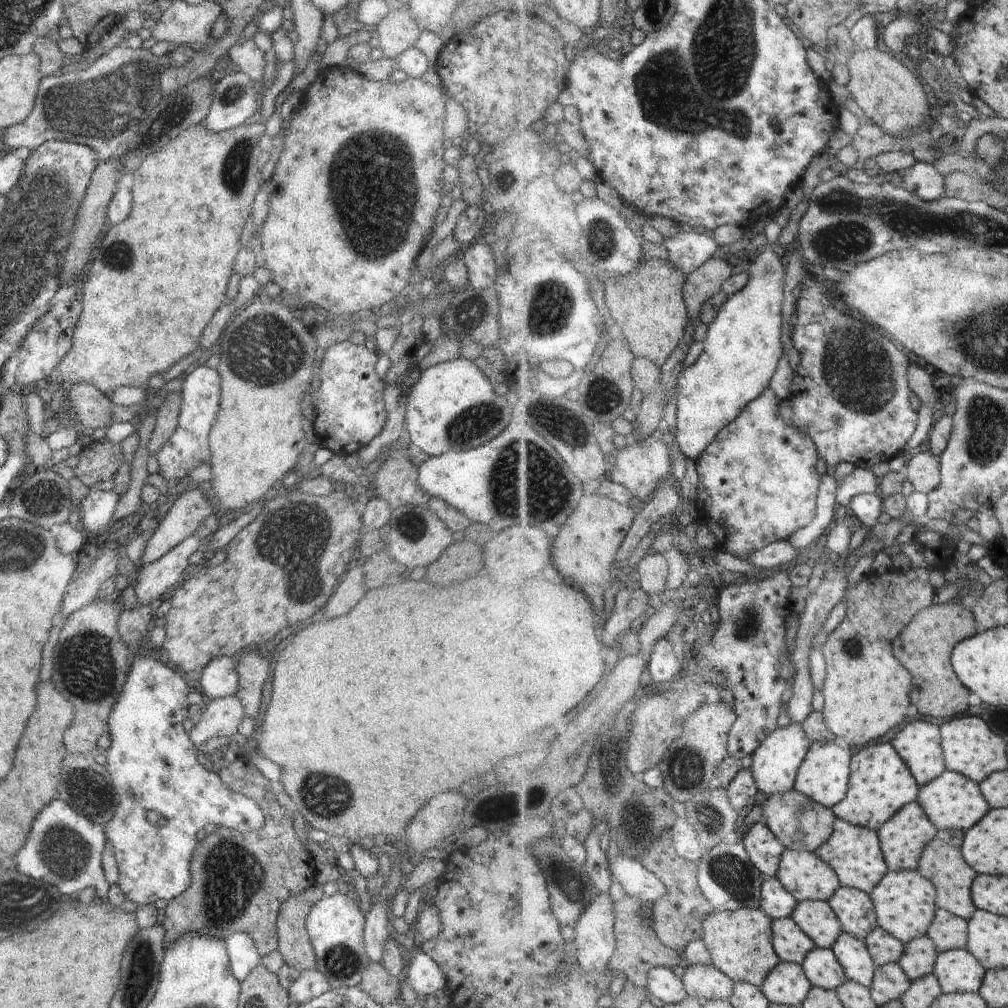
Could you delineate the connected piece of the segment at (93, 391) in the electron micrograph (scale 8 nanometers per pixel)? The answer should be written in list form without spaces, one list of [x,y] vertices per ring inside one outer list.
[[[76,383],[65,386],[66,396],[74,402],[76,417],[88,428],[100,428],[113,423],[111,418],[111,400],[106,398],[90,383]]]

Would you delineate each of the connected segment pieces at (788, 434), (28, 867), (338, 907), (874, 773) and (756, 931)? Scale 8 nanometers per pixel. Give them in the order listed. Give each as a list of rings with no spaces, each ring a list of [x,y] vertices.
[[[771,387],[767,388],[767,391],[760,398],[753,400],[744,409],[743,414],[740,415],[734,423],[724,428],[719,434],[719,438],[707,448],[707,451],[704,452],[696,462],[698,473],[700,474],[697,502],[699,514],[703,517],[704,522],[707,523],[711,531],[717,536],[720,547],[726,548],[728,552],[734,554],[736,557],[749,561],[750,558],[752,558],[752,554],[756,551],[762,550],[772,543],[788,540],[788,538],[792,538],[792,535],[796,534],[798,530],[809,527],[816,520],[819,513],[819,498],[823,483],[822,476],[818,474],[818,462],[820,462],[821,459],[819,448],[812,440],[812,437],[804,433],[802,429],[798,429],[792,421],[786,422],[786,420],[782,418],[780,402],[782,402],[780,396],[778,396]]]
[[[54,799],[36,815],[26,842],[13,856],[15,869],[56,886],[64,896],[75,897],[86,888],[94,888],[97,899],[106,900],[110,885],[102,869],[105,838],[102,826],[76,812],[62,799]]]
[[[338,892],[319,900],[306,919],[306,930],[316,957],[315,968],[326,977],[332,989],[358,986],[371,960],[365,949],[365,915],[361,911],[357,901]]]
[[[892,742],[874,743],[855,751],[851,764],[851,790],[834,810],[839,818],[881,831],[907,804],[919,800],[921,787],[907,761],[900,756]]]
[[[762,908],[714,911],[705,922],[707,947],[713,964],[728,973],[735,982],[746,981],[761,989],[771,972],[783,961],[775,947],[774,919]]]

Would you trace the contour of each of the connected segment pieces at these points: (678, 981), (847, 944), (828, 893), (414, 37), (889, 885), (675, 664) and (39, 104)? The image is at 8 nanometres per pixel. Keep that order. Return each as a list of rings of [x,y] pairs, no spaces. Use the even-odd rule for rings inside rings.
[[[667,966],[652,969],[647,987],[651,996],[657,996],[666,1005],[682,1002],[689,997],[684,977],[678,976],[674,970]]]
[[[843,932],[833,948],[840,962],[847,969],[850,979],[865,984],[868,988],[875,983],[875,972],[878,967],[867,941],[852,933]]]
[[[787,849],[779,872],[786,888],[802,901],[828,901],[843,886],[839,873],[817,852]]]
[[[392,10],[376,26],[376,35],[383,56],[397,59],[402,52],[415,46],[418,40],[418,26],[412,22],[408,12]]]
[[[891,870],[870,895],[875,900],[879,926],[906,944],[929,934],[940,909],[939,889],[919,870],[900,872]]]
[[[664,637],[653,648],[652,656],[648,661],[648,670],[654,682],[670,682],[679,677],[682,670],[682,659],[677,655],[673,644]]]
[[[116,45],[109,53],[101,56],[86,69],[43,76],[39,82],[33,112],[24,123],[8,127],[1,133],[3,142],[14,151],[21,146],[34,150],[42,142],[67,140],[84,143],[93,148],[99,156],[99,162],[113,156],[118,146],[130,140],[142,140],[146,128],[154,122],[156,108],[162,100],[160,94],[160,73],[164,70],[160,60],[150,49],[122,47]]]

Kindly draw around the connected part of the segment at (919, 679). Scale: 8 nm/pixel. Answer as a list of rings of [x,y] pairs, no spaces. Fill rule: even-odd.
[[[958,600],[926,607],[912,624],[904,629],[904,636],[895,640],[896,656],[900,656],[900,662],[914,674],[916,684],[912,700],[916,706],[920,706],[924,716],[949,720],[966,715],[970,710],[971,688],[966,688],[956,674],[952,664],[952,652],[955,652],[958,644],[981,631],[973,609],[966,608]]]

